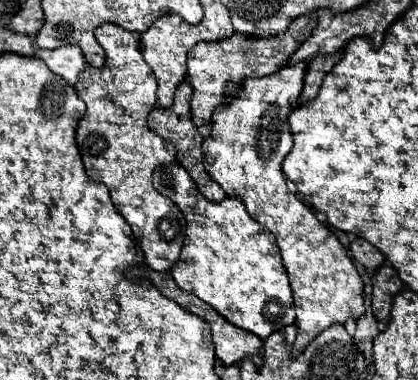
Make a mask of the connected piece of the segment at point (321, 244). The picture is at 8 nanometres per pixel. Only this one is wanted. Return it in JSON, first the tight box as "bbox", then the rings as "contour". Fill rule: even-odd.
{"bbox":[202,62,364,356],"contour":[[[298,62],[264,78],[246,78],[234,102],[214,110],[212,132],[202,142],[204,168],[212,180],[216,180],[228,196],[242,198],[248,214],[276,238],[296,308],[298,336],[292,356],[302,354],[304,348],[332,324],[344,324],[348,318],[358,320],[364,314],[362,278],[346,248],[336,234],[290,192],[280,168],[292,148],[288,116],[304,88],[306,66],[308,62]]]}

